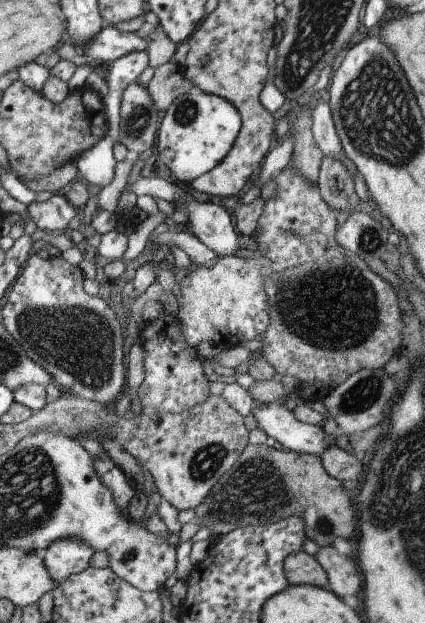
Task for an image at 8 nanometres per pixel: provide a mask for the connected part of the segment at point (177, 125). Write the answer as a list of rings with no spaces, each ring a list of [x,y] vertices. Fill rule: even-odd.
[[[193,88],[175,97],[164,113],[161,114],[156,134],[156,155],[162,161],[164,167],[173,174],[175,181],[181,186],[186,186],[226,157],[234,143],[236,134],[239,132],[240,125],[239,113],[229,101]]]

